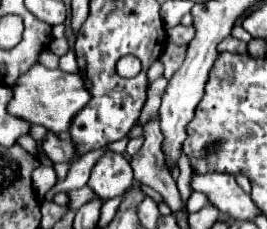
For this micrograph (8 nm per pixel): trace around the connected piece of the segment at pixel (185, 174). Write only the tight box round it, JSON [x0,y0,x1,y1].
[178,153,192,205]

